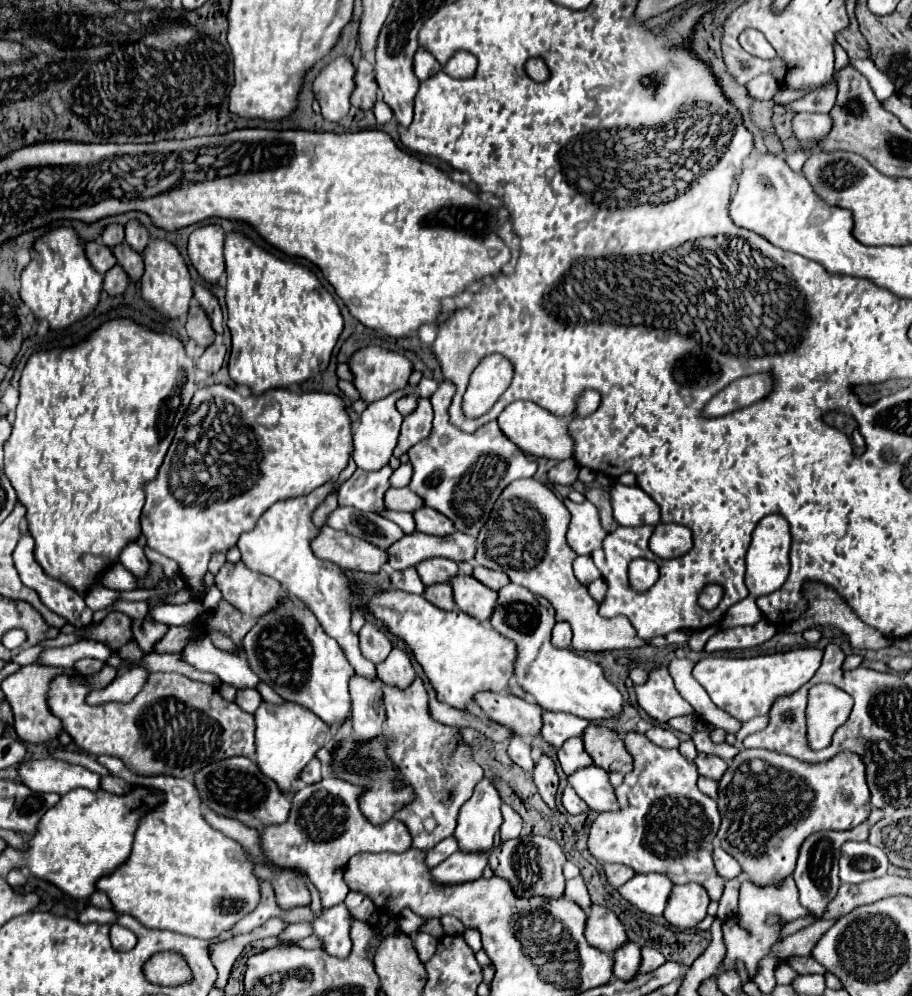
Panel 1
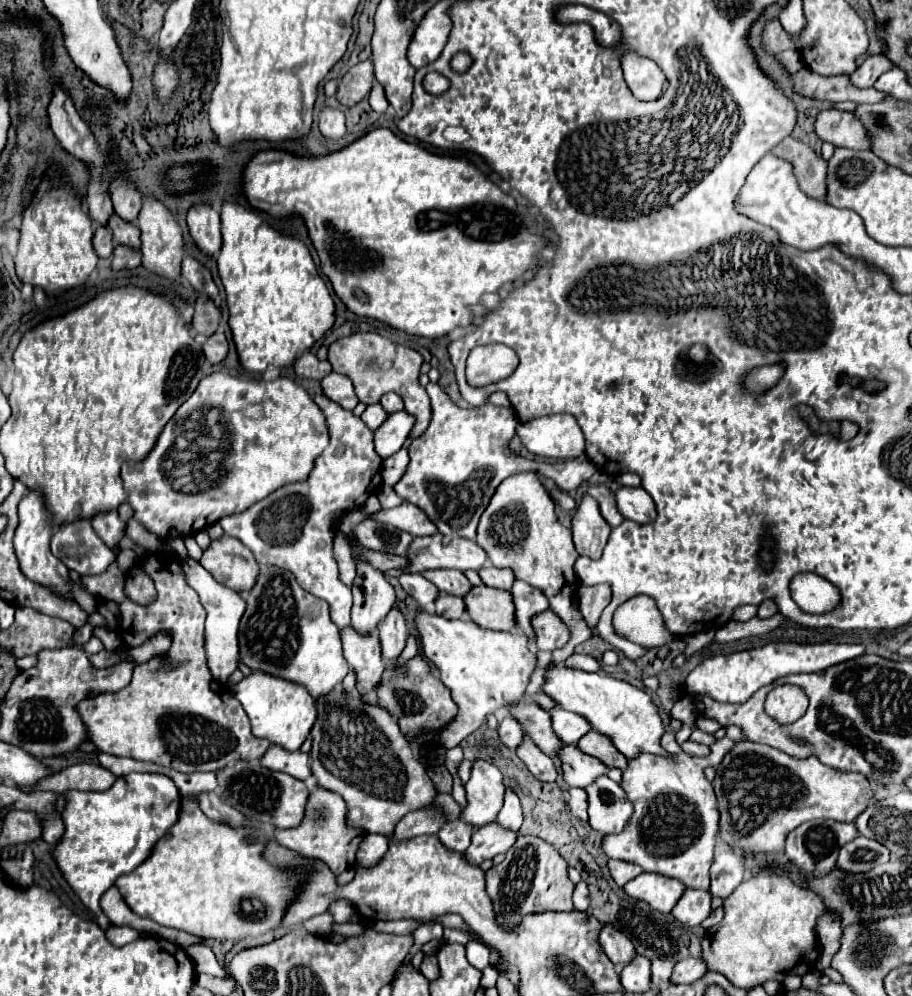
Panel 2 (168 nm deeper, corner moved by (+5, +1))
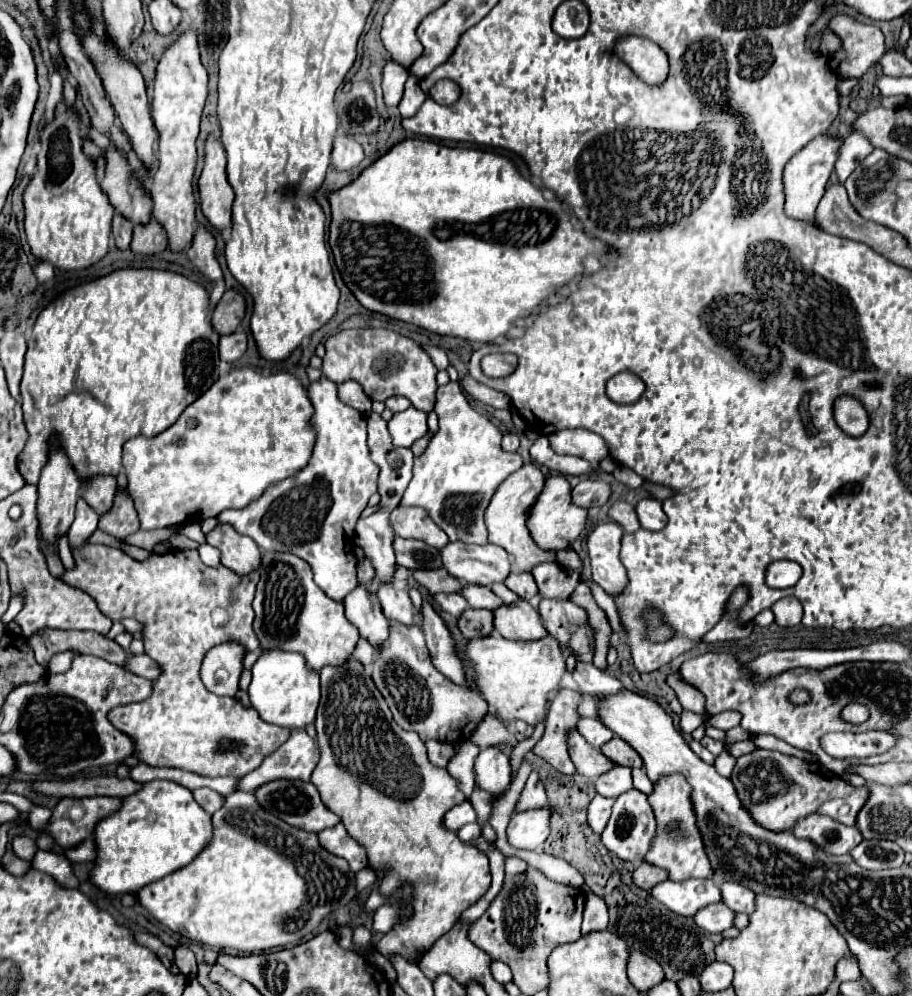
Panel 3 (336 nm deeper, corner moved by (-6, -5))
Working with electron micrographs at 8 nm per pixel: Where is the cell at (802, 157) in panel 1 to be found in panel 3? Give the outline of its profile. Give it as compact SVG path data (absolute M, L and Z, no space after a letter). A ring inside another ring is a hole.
M852 133L850 137L846 137L840 145L840 153L838 153L838 161L836 161L838 179L844 183L848 179L848 175L860 165L860 161L870 151L872 151L872 145L866 143L866 137L862 137L860 133Z

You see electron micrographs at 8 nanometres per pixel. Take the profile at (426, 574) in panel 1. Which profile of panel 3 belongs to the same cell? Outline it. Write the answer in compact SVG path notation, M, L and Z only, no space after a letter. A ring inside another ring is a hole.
M466 585L466 589L462 589L460 595L466 597L470 607L478 607L478 609L496 609L502 605L502 599L496 597L484 585Z

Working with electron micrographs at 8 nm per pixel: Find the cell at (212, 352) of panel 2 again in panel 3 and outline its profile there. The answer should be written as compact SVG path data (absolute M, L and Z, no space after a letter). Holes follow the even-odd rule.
M236 331L232 335L224 335L220 337L220 359L234 363L238 361L244 351L246 351L246 333L244 331Z

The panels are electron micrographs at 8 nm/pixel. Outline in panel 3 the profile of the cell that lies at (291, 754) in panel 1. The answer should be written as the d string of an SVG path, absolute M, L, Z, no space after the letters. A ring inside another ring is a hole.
M268 651L258 657L252 667L252 683L248 687L250 705L260 713L262 721L292 729L306 729L314 723L316 709L320 703L320 677L318 673L306 669L304 657L300 653L288 651Z

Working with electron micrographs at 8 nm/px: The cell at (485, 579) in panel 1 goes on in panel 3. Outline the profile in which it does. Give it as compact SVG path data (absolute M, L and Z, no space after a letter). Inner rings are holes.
M510 573L510 577L506 577L504 585L510 591L514 591L518 597L526 599L534 608L538 608L541 597L532 573Z

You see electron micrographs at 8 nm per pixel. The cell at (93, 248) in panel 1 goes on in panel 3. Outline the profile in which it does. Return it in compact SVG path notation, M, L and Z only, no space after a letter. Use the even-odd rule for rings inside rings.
M114 215L112 219L112 235L114 235L114 243L118 249L128 249L130 239L132 239L132 223L120 215Z

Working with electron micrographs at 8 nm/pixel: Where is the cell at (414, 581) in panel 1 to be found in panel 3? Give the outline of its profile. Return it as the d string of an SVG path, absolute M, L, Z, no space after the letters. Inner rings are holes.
M436 593L434 601L440 605L442 611L446 611L450 615L460 615L468 607L466 599L458 593Z

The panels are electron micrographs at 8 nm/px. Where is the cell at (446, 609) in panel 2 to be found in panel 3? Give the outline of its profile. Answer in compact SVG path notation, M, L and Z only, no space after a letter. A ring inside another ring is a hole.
M466 609L460 617L458 617L458 629L462 631L462 635L466 635L468 639L480 635L490 635L492 633L492 611L486 609Z

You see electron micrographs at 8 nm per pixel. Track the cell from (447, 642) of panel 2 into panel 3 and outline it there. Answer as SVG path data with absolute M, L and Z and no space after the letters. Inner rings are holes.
M494 635L480 637L480 639L472 639L466 643L464 655L472 663L474 685L482 691L484 701L492 707L492 713L500 723L510 723L510 721L520 719L524 723L536 725L538 721L542 721L546 715L548 695L550 695L550 691L554 691L558 687L560 677L566 673L566 657L560 651L558 641L552 637L542 637L536 641L508 641L500 635L498 635L498 639Z

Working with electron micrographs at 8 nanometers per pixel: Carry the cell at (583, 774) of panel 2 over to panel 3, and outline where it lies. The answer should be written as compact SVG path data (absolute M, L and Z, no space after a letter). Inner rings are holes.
M616 765L616 769L610 769L610 773L602 773L602 777L598 777L594 787L596 793L602 797L618 797L632 787L630 769Z

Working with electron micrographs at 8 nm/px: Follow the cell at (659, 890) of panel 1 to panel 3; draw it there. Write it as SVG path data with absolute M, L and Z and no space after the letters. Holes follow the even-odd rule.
M666 879L650 889L650 895L682 917L694 917L698 909L722 899L718 885L708 879L688 879L680 883Z

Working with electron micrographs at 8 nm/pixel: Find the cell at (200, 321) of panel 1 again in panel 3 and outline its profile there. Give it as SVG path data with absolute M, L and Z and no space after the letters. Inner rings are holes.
M226 291L212 313L212 327L220 335L230 335L236 331L240 321L244 319L246 303L244 297L236 291Z

